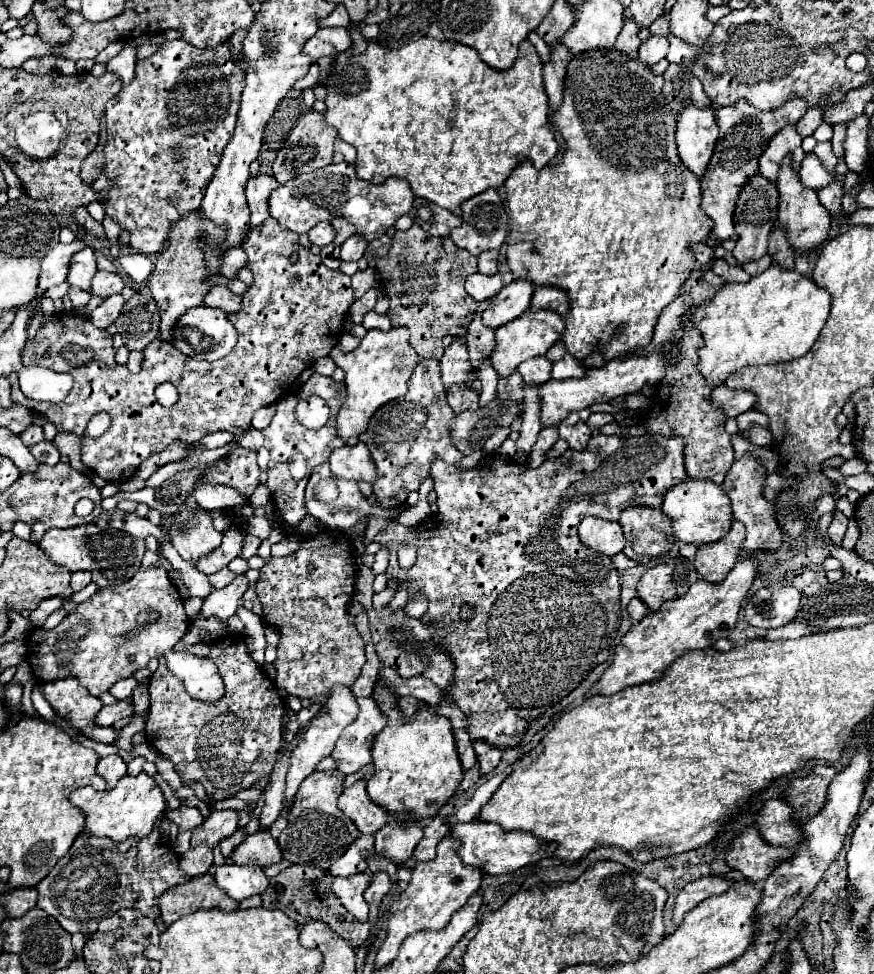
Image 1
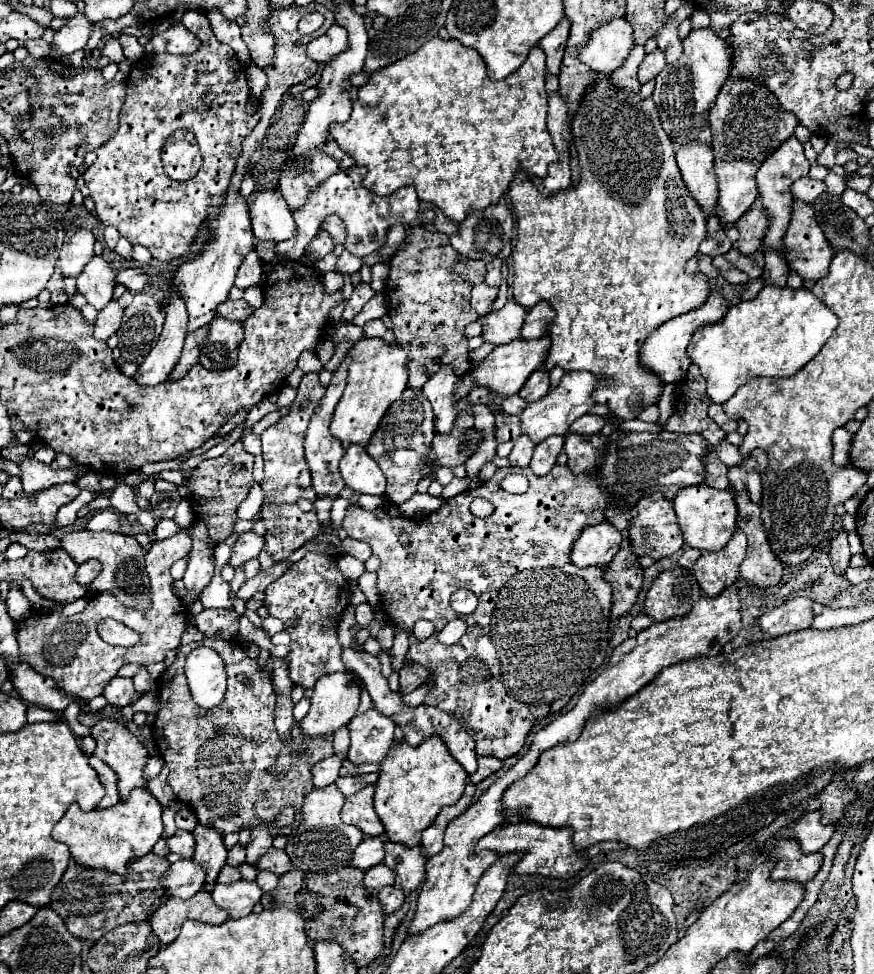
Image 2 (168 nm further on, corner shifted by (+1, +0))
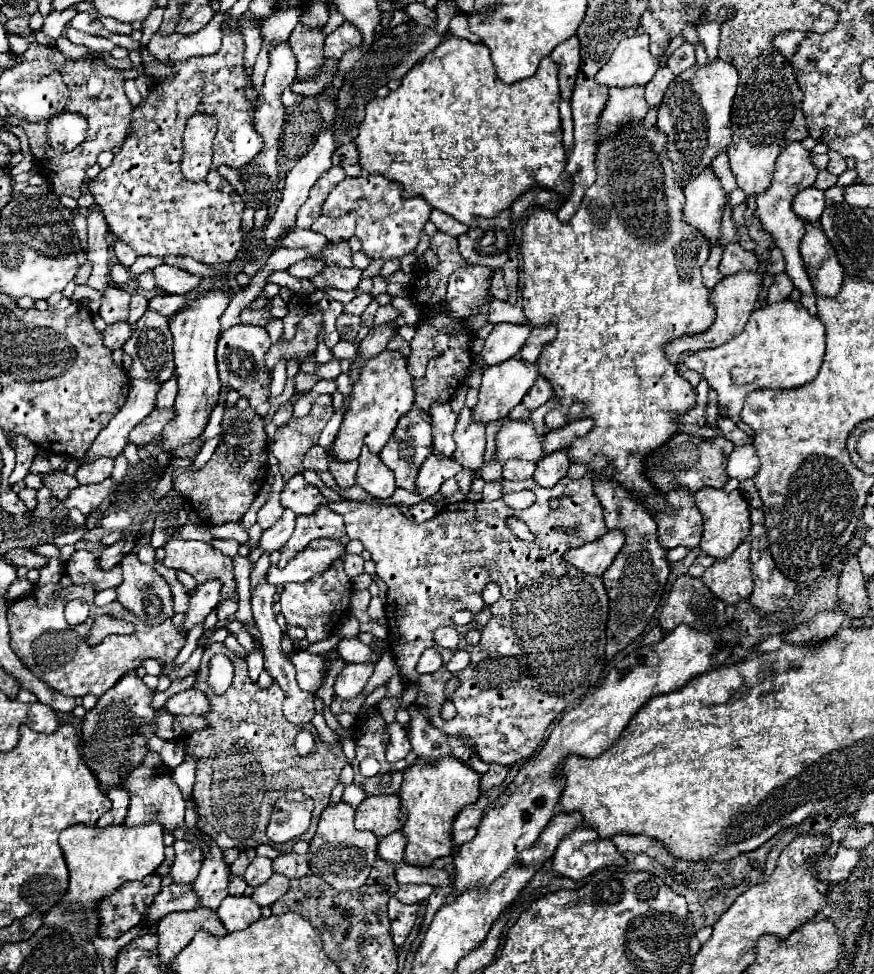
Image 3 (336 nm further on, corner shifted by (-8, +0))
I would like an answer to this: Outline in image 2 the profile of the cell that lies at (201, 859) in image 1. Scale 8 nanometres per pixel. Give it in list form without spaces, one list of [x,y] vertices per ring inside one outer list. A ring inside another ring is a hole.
[[[178,860],[160,878],[160,886],[166,896],[188,900],[204,886],[204,868],[196,866],[192,860]]]

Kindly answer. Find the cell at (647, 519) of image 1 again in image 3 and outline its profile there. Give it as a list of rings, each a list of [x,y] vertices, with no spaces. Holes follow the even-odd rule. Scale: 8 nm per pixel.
[[[671,490],[665,496],[665,502],[675,510],[673,514],[653,510],[653,520],[657,522],[659,542],[665,550],[675,546],[695,548],[703,532],[703,518],[695,508],[693,494],[687,490]]]

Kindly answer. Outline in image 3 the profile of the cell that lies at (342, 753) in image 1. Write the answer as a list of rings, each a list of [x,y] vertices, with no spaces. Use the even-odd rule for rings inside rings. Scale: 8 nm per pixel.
[[[391,722],[391,724],[387,724],[387,734],[389,734],[387,762],[403,760],[411,750],[411,744],[407,740],[407,732],[403,730],[403,726],[399,722]]]

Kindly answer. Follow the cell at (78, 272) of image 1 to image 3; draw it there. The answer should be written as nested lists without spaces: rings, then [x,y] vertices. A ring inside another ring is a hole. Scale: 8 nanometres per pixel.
[[[109,284],[103,290],[103,294],[101,294],[99,316],[107,324],[113,324],[113,322],[119,322],[119,320],[127,320],[127,316],[129,316],[129,300],[131,300],[131,296],[125,290]]]

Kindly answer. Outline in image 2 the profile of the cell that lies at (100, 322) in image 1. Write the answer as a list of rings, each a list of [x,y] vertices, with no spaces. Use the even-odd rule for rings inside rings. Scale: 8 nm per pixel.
[[[112,300],[104,310],[98,312],[98,320],[94,324],[94,338],[106,342],[120,328],[120,320],[122,320],[122,308],[116,300]]]

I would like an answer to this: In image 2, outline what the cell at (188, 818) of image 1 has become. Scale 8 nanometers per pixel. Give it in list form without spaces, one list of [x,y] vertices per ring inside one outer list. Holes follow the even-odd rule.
[[[178,830],[172,838],[166,840],[170,852],[176,852],[180,854],[182,858],[192,858],[194,856],[194,838],[192,838],[192,832],[186,832],[186,830]]]

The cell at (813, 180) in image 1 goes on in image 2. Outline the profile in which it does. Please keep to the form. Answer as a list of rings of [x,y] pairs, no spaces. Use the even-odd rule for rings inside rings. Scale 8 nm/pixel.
[[[808,176],[792,184],[792,198],[802,200],[804,204],[814,204],[814,200],[824,192],[826,192],[826,184],[822,180],[812,180]]]

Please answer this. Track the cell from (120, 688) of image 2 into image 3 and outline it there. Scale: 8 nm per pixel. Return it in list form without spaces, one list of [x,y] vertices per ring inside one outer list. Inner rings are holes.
[[[135,672],[125,674],[113,688],[109,688],[93,710],[89,710],[83,718],[83,744],[81,754],[87,766],[97,776],[101,790],[109,790],[111,786],[123,786],[123,776],[131,768],[131,764],[139,764],[147,754],[147,740],[151,736],[171,740],[173,738],[174,716],[163,708],[151,708],[153,690],[149,690]]]

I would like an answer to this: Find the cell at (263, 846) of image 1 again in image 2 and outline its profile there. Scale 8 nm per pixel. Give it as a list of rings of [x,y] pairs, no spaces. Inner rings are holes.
[[[270,848],[258,862],[258,870],[270,870],[274,872],[276,876],[282,876],[286,872],[292,870],[292,864],[290,864],[290,858],[284,850],[276,850],[276,848]]]

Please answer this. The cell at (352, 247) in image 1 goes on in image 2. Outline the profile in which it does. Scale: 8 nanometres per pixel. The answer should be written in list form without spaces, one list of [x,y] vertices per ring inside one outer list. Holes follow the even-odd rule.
[[[344,250],[342,256],[338,258],[336,272],[338,272],[338,274],[354,274],[354,272],[360,270],[360,266],[362,266],[362,260],[356,258],[356,256],[352,256],[348,250]]]

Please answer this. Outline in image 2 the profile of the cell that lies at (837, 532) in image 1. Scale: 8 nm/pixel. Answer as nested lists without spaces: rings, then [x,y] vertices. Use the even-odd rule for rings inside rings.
[[[838,532],[838,536],[832,540],[830,544],[830,558],[832,558],[832,566],[834,566],[834,572],[838,576],[844,576],[846,568],[848,568],[848,562],[850,562],[850,548],[848,548],[848,540],[846,540],[846,532]]]

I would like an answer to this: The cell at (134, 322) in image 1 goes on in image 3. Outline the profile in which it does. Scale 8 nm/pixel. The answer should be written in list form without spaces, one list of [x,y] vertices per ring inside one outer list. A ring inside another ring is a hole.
[[[147,308],[147,312],[137,322],[137,328],[131,332],[131,338],[125,342],[123,352],[133,358],[133,364],[127,370],[131,378],[147,378],[147,380],[159,380],[159,382],[169,380],[175,372],[173,336],[171,336],[171,330],[169,330],[169,318]]]

